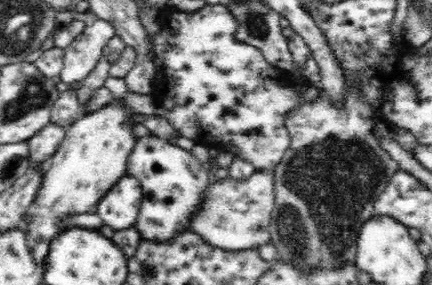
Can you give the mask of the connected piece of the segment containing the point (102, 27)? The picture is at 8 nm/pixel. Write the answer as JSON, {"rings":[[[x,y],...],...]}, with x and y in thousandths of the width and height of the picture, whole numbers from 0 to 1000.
{"rings":[[[215,60],[192,105],[148,168],[148,235],[141,281],[183,295],[222,232],[238,168],[271,119],[266,88],[248,67]]]}

